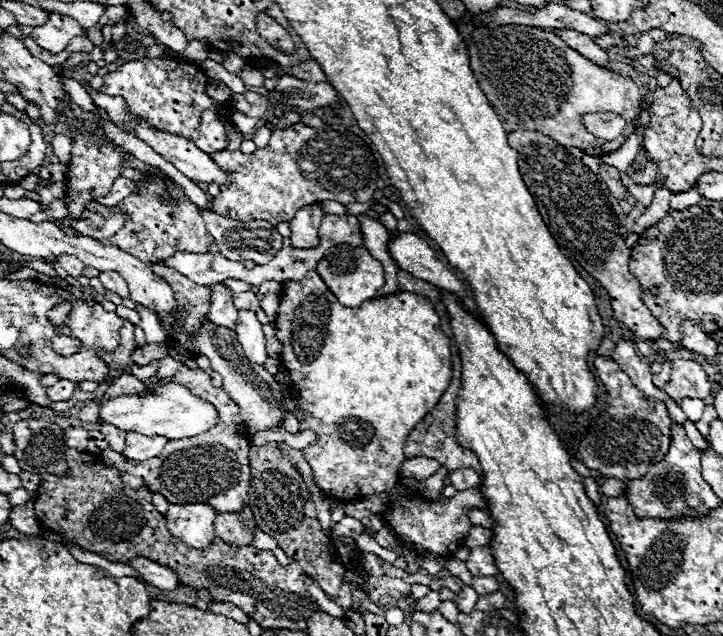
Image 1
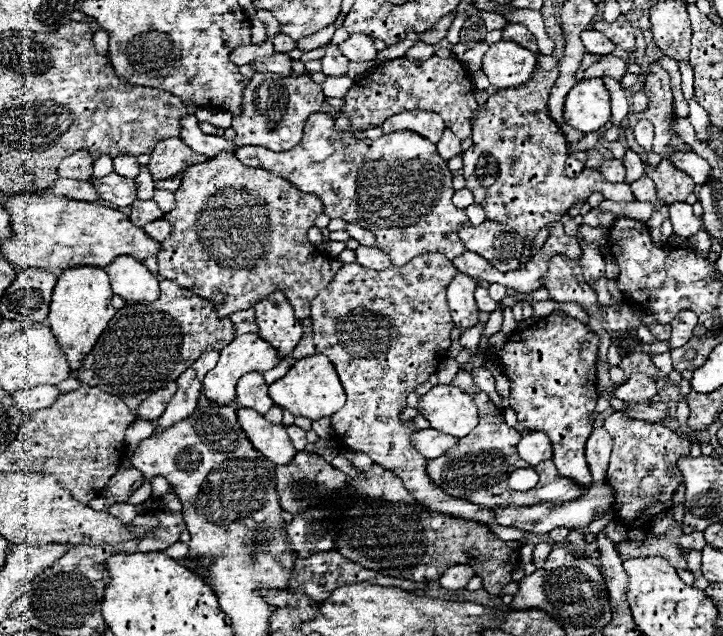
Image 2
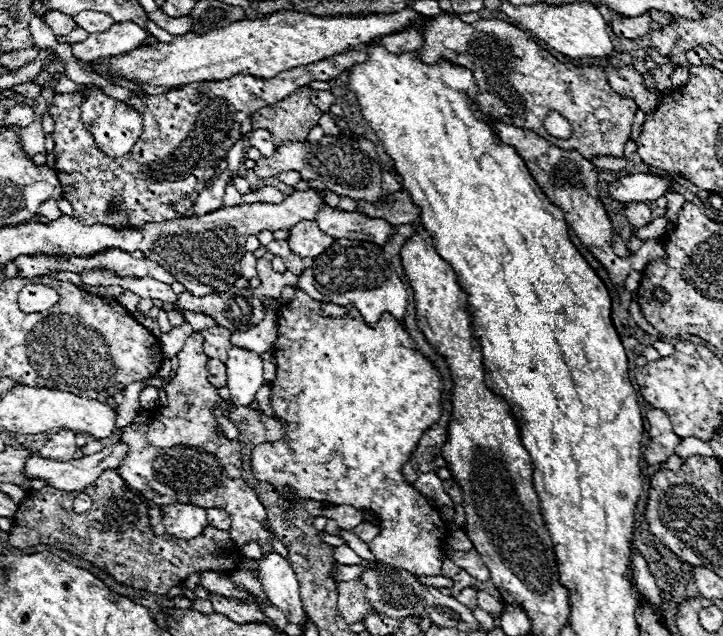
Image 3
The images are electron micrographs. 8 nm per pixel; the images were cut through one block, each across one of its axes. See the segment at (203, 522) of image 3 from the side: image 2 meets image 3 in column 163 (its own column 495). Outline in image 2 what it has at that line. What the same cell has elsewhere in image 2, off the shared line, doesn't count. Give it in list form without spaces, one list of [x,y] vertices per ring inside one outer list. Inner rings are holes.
[[[598,482],[590,486],[590,492],[586,492],[586,496],[582,496],[582,500],[570,500],[564,504],[552,504],[552,502],[540,502],[540,504],[532,504],[532,506],[496,506],[494,516],[496,516],[496,524],[502,526],[512,526],[512,528],[520,528],[526,532],[534,532],[534,534],[548,534],[554,528],[566,526],[570,530],[586,530],[590,526],[592,520],[596,520],[596,514],[600,510],[614,510],[616,498],[614,498],[614,490],[606,484],[606,482]]]

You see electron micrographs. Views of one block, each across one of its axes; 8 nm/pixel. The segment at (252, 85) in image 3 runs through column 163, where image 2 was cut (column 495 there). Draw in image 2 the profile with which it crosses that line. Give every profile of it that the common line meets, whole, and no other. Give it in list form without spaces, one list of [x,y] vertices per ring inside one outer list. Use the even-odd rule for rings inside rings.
[[[554,68],[554,70],[550,70],[550,72],[534,72],[534,76],[526,82],[526,84],[520,84],[518,88],[506,88],[506,90],[498,90],[496,94],[492,94],[490,96],[490,100],[486,102],[486,104],[482,104],[480,108],[478,108],[478,112],[474,112],[474,116],[472,116],[472,146],[462,154],[462,158],[464,158],[464,178],[466,178],[466,188],[474,194],[474,200],[476,200],[476,204],[482,204],[482,208],[486,210],[486,216],[490,218],[490,220],[494,220],[494,222],[500,222],[500,224],[508,224],[508,226],[512,226],[514,230],[516,230],[516,234],[524,240],[524,244],[526,244],[526,248],[532,248],[532,242],[534,242],[534,238],[536,238],[536,234],[546,226],[546,224],[550,224],[550,222],[554,222],[554,220],[560,220],[576,202],[584,202],[592,192],[602,192],[604,194],[604,198],[606,200],[612,200],[612,202],[634,202],[636,198],[634,198],[634,194],[632,194],[632,190],[630,190],[630,184],[626,184],[626,182],[622,182],[622,184],[614,184],[614,182],[606,182],[604,178],[602,178],[602,174],[600,174],[600,170],[584,170],[580,176],[576,176],[576,178],[568,178],[566,174],[564,174],[564,166],[566,166],[566,158],[568,158],[568,150],[566,150],[566,136],[564,136],[564,132],[558,128],[558,124],[550,118],[550,114],[548,114],[548,96],[550,96],[550,90],[552,90],[552,86],[554,86],[554,82],[556,82],[556,78],[558,78],[558,68]]]

